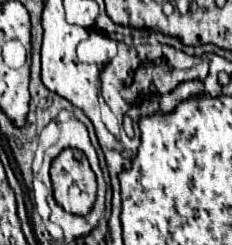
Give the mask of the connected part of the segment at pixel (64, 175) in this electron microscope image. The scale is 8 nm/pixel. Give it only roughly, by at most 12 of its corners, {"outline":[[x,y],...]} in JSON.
{"outline":[[70,148],[52,162],[56,202],[86,216],[96,180],[82,152]]}

